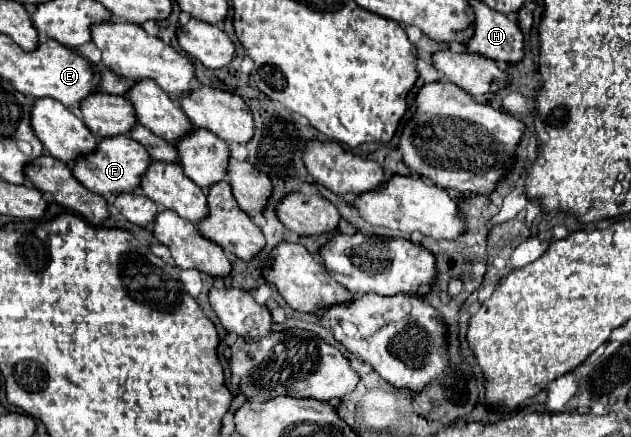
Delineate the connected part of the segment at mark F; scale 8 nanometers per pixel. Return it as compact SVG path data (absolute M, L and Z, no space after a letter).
M121 135L121 137L109 137L101 139L97 145L97 151L91 155L79 157L73 165L73 175L91 191L97 195L119 195L119 193L131 193L139 187L141 177L145 175L147 167L151 163L151 157L143 145L139 145L135 139Z

